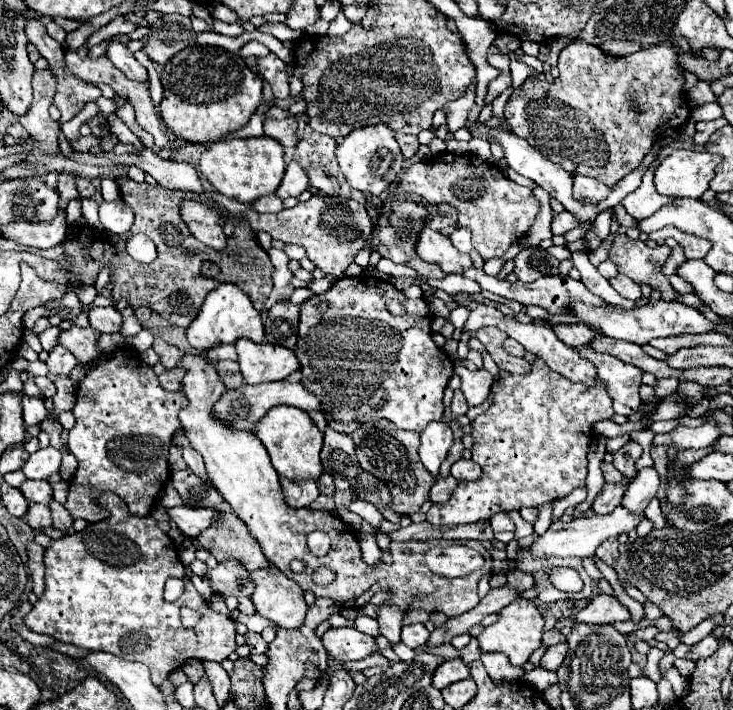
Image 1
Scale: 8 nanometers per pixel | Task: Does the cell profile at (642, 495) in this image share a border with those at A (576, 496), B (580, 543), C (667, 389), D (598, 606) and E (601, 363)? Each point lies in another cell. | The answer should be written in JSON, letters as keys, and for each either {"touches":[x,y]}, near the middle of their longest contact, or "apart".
{"A":"apart","B":{"touches":[629,511]},"C":"apart","D":"apart","E":"apart"}

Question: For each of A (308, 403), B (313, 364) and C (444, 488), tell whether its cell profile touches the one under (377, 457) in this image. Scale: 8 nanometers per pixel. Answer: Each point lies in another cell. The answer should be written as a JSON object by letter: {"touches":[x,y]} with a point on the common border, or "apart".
{"A":"apart","B":{"touches":[393,424]},"C":{"touches":[430,489]}}

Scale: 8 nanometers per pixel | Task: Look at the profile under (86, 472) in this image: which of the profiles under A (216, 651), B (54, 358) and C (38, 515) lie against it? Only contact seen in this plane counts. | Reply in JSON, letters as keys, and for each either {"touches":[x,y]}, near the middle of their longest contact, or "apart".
{"A":{"touches":[137,516]},"B":{"touches":[68,351]},"C":"apart"}

